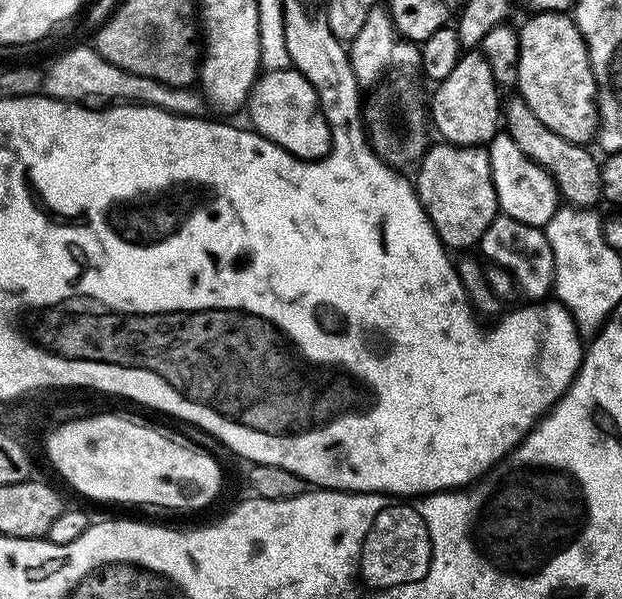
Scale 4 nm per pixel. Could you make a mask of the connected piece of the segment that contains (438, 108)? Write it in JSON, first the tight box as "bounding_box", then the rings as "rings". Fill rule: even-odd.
{"bounding_box":[430,49,502,146],"rings":[[[479,49],[461,53],[446,80],[435,83],[430,106],[430,126],[451,146],[479,146],[491,142],[502,126],[502,92]]]}

